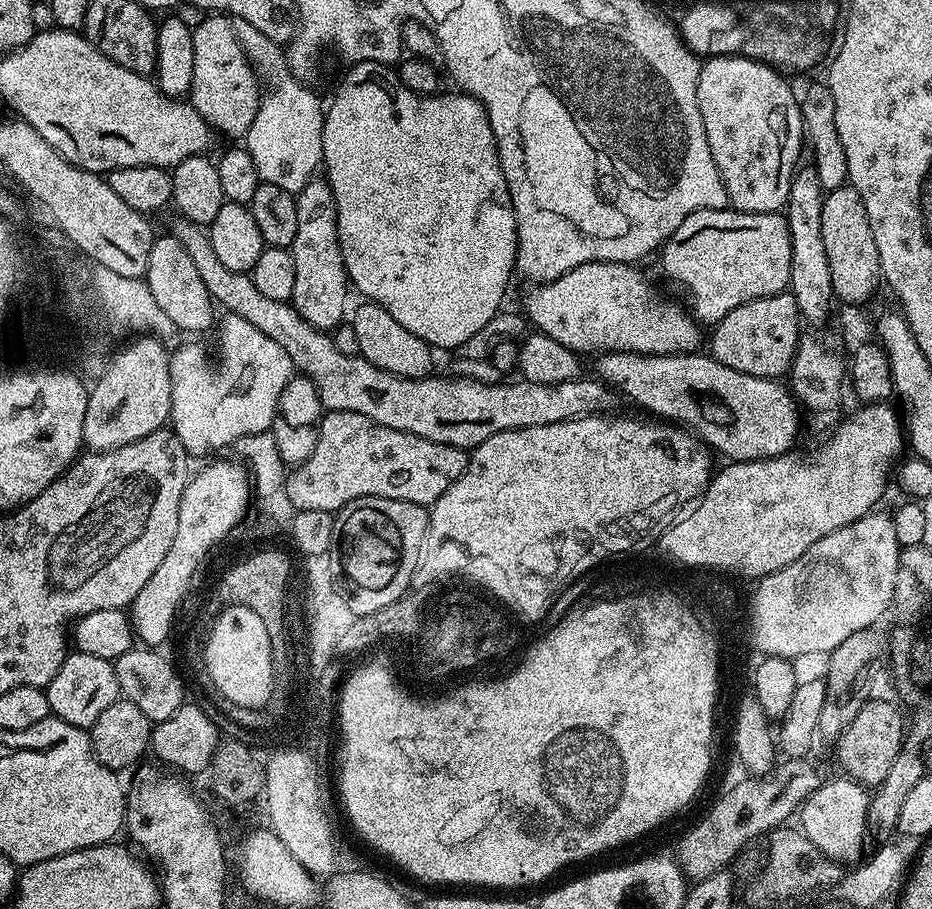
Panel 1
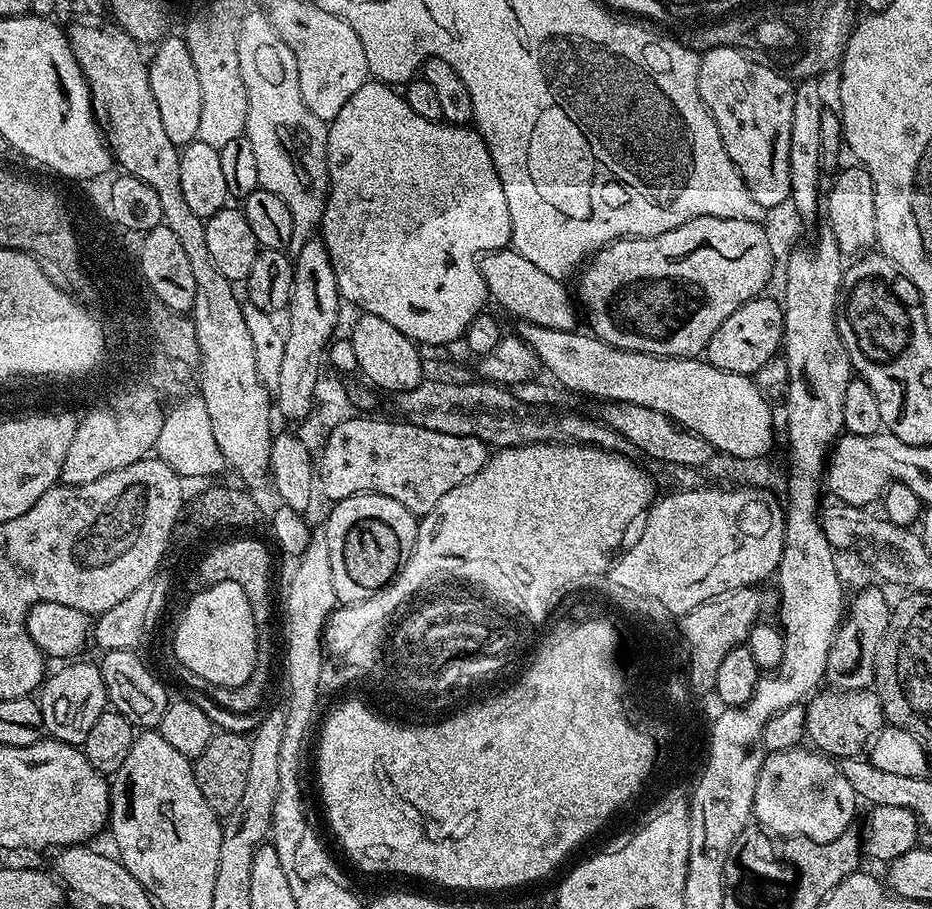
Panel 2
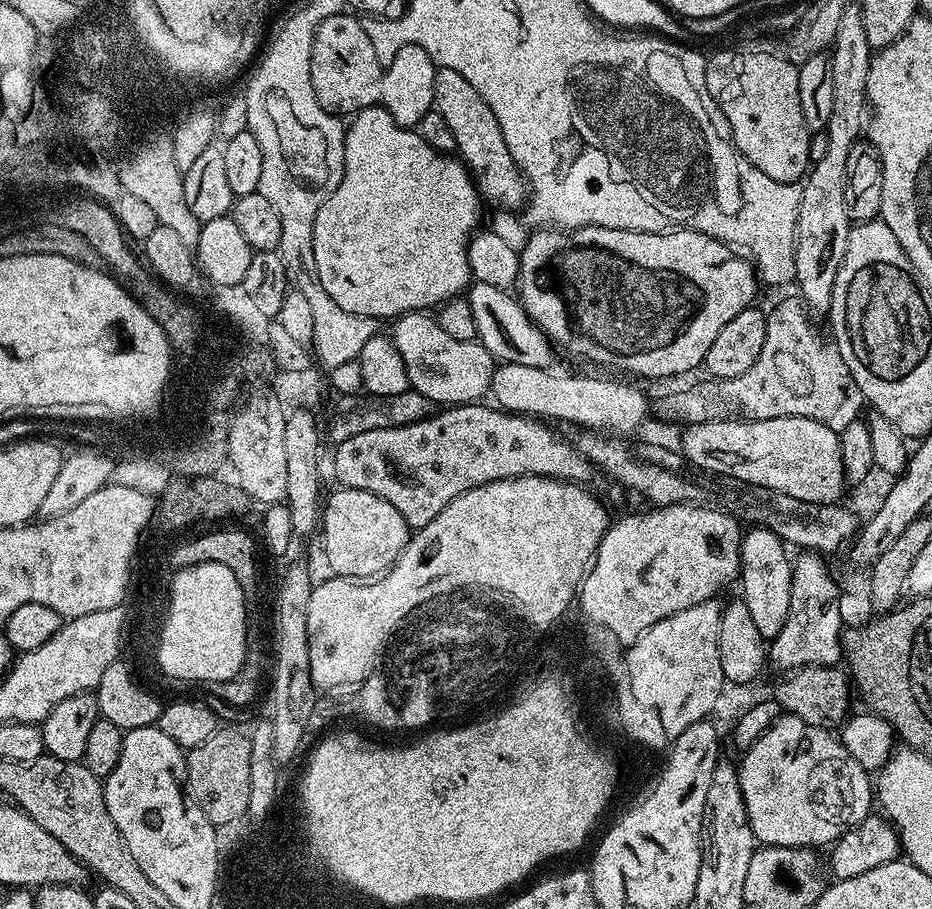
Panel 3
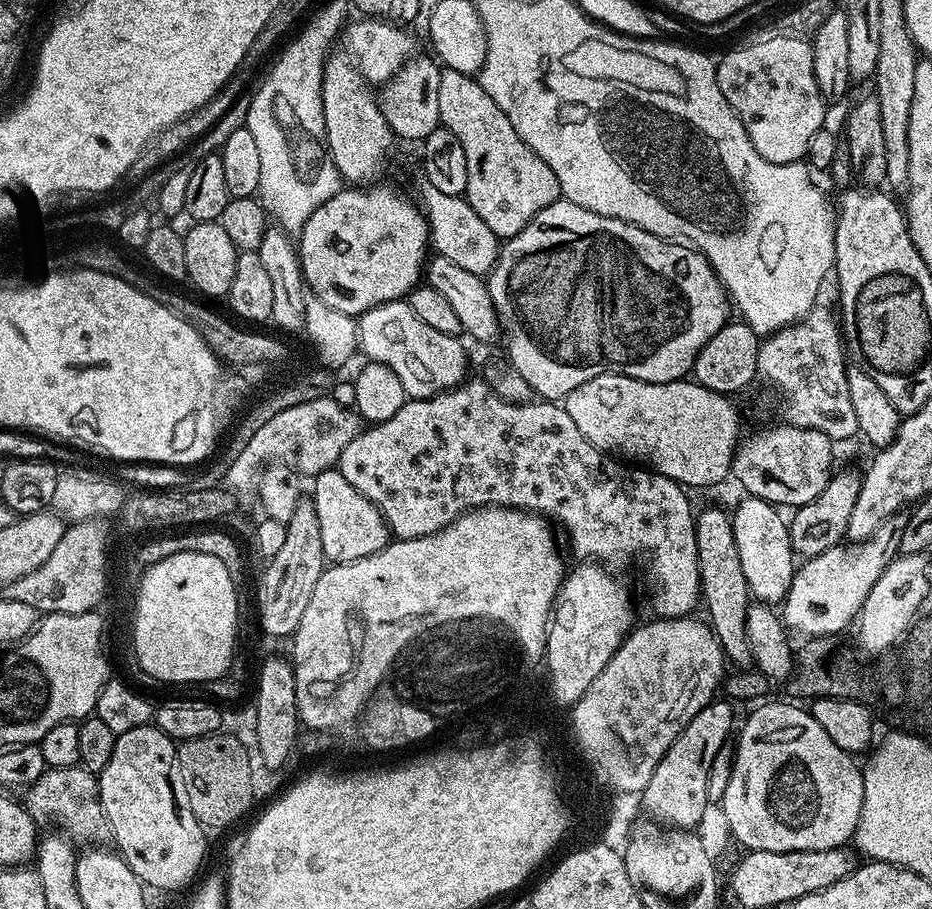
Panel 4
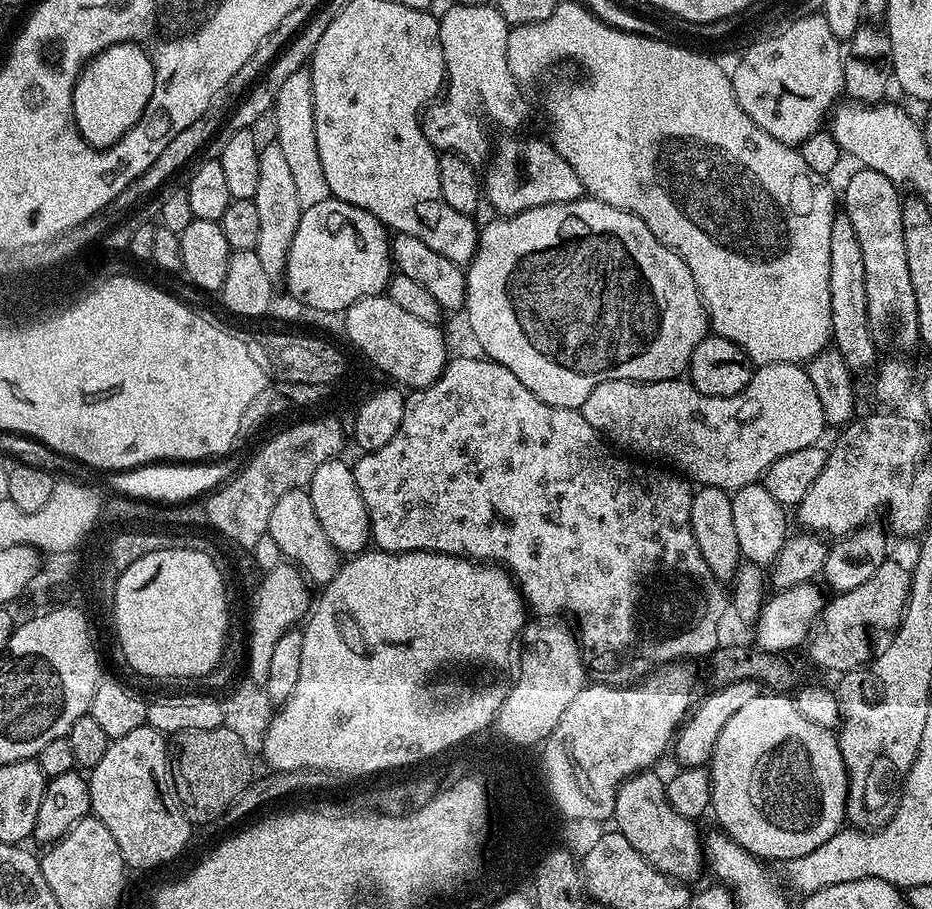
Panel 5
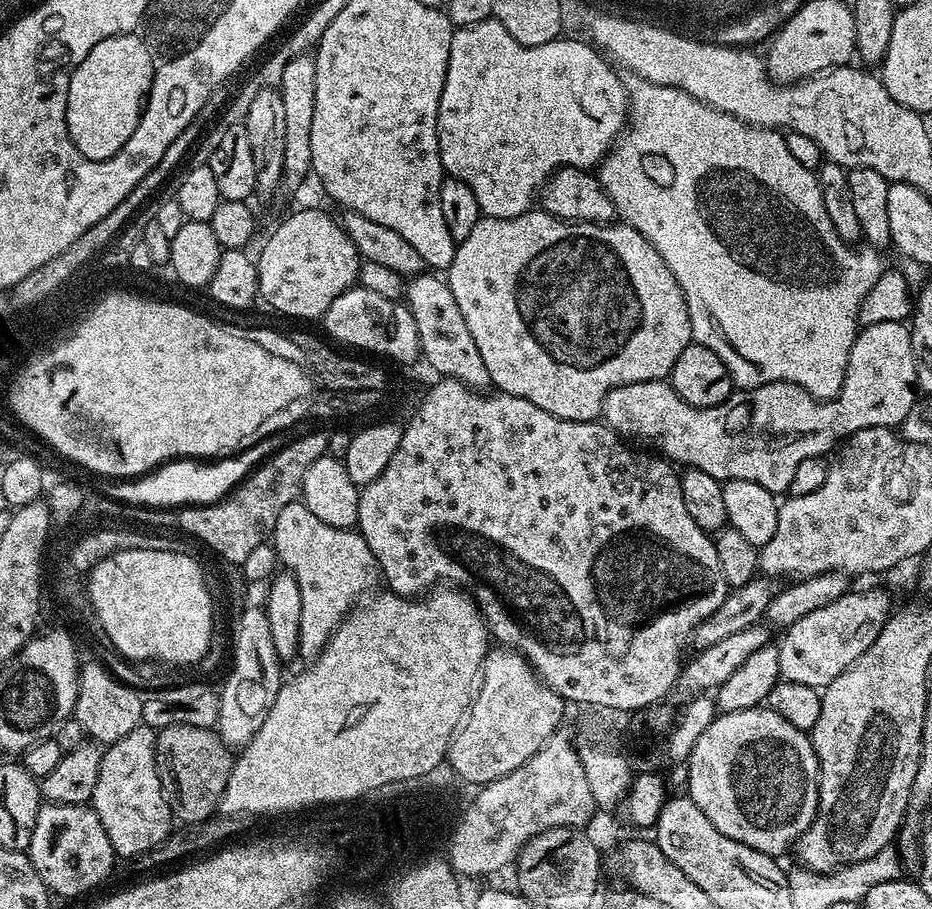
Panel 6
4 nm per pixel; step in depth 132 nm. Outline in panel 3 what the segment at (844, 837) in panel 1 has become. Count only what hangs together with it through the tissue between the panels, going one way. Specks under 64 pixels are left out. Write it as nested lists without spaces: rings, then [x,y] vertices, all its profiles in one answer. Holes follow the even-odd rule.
[[[784,714],[743,756],[744,761],[738,764],[740,789],[752,833],[761,845],[828,846],[873,811],[874,784],[869,772],[850,758],[850,750],[829,729]]]

